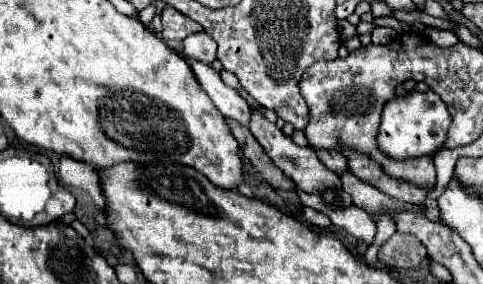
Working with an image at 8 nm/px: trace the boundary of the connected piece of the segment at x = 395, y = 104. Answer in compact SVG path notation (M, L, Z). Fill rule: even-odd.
M411 91L407 95L395 95L383 105L379 133L377 133L377 147L381 153L395 161L407 161L415 157L435 157L447 141L447 129L451 125L451 113L443 99L433 93Z

